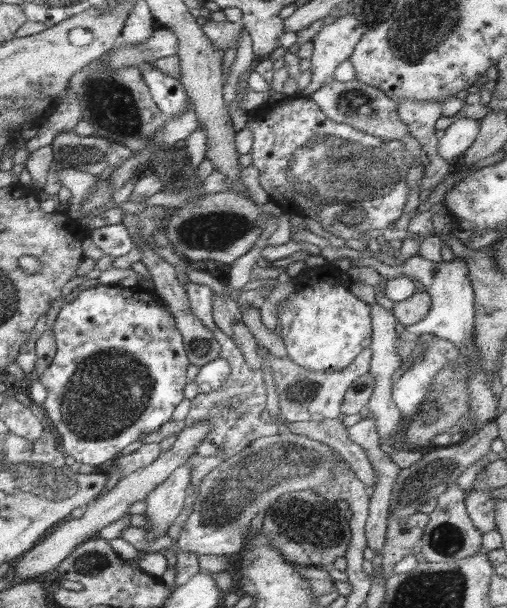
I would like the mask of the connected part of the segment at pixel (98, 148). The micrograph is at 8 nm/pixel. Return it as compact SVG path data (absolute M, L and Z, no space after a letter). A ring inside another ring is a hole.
M74 131L60 132L56 134L52 144L52 156L55 162L59 162L62 169L72 168L81 172L88 172L92 176L100 176L107 167L120 166L125 160L133 155L133 152L119 142L100 138L98 136L89 135L81 136Z

